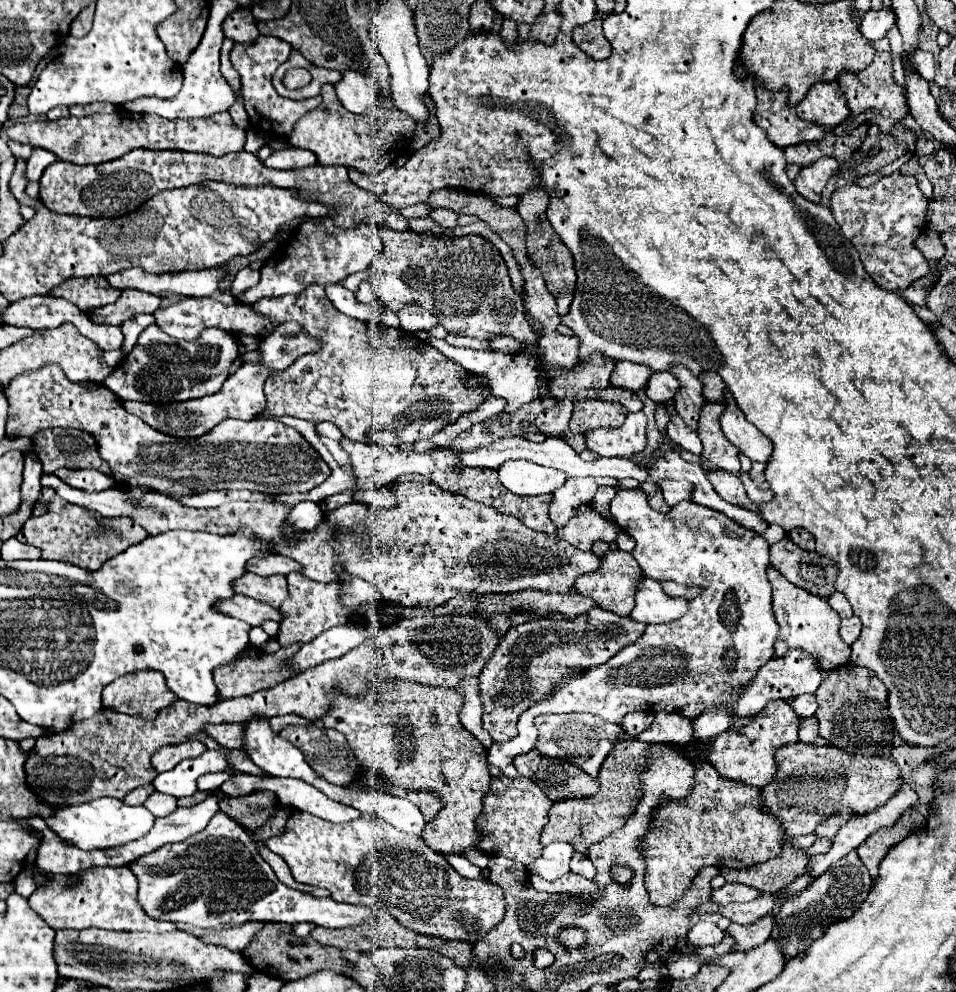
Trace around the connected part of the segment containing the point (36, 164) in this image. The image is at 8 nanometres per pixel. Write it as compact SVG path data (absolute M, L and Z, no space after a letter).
M33 148L33 154L31 154L29 162L27 162L25 178L27 178L29 182L37 182L37 180L41 178L43 170L45 170L49 164L53 164L55 160L57 160L55 154L51 154L51 152L43 150L43 148Z

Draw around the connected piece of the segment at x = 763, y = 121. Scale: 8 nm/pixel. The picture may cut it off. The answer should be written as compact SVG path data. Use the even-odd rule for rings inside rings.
M763 86L757 92L757 108L753 122L767 132L767 138L777 148L787 148L803 142L819 142L825 136L825 128L813 122L801 120L787 104L787 92L769 92Z

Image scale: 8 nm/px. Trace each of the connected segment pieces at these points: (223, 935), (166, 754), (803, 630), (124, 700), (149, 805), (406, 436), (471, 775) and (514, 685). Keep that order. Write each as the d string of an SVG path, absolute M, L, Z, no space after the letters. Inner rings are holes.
M247 922L237 928L211 932L207 936L203 936L203 940L209 944L221 944L221 946L227 946L235 952L241 952L253 940L253 936L259 932L259 928L263 928L263 926L265 926L263 922Z
M189 740L183 744L169 744L159 748L159 752L155 752L155 758L151 758L151 766L157 772L167 772L167 770L173 770L181 760L191 758L191 754L201 754L205 750L207 746L197 740Z
M767 568L769 582L773 586L773 614L779 624L779 636L775 642L777 656L783 656L789 648L799 648L821 660L825 670L835 670L849 662L851 648L839 636L839 614L827 604L827 600L809 594L803 588L787 582L775 568Z
M141 670L121 676L102 692L103 708L151 720L175 700L179 698L167 688L163 674L155 670Z
M153 792L145 804L143 804L153 816L169 816L171 812L177 810L177 798L169 796L169 794L161 794L161 792Z
M319 284L309 286L303 294L259 300L255 304L255 310L279 324L285 320L299 320L309 334L323 340L323 348L319 352L301 356L287 370L275 372L267 378L267 404L261 416L295 416L315 424L327 420L333 422L351 440L365 444L371 442L379 448L391 448L413 444L421 438L431 438L443 428L443 420L453 422L451 418L459 418L467 412L467 408L477 408L489 396L489 390L483 386L477 390L469 390L469 372L455 360L443 356L425 340L419 340L415 334L403 332L403 328L387 328L383 324L371 326L339 312L325 296L325 288Z
M375 680L371 684L371 692L363 700L351 700L349 696L335 696L335 704L331 704L331 712L327 712L327 716L323 716L323 720L321 720L325 728L335 728L335 730L343 732L345 738L347 738L347 742L349 742L349 746L353 748L353 752L361 760L361 764L367 770L381 772L387 784L401 786L401 788L411 788L411 790L431 790L431 792L439 794L439 798L445 802L445 806L437 814L437 818L425 826L423 840L425 840L425 844L429 844L431 850L437 850L437 852L453 852L453 854L461 854L465 848L477 846L479 834L477 834L477 828L475 828L475 820L477 820L477 816L479 816L479 812L483 808L483 796L487 794L489 780L491 780L491 774L489 774L489 768L487 768L487 750L477 742L477 739L468 730L461 726L461 722L459 722L461 708L463 708L463 698L457 694L455 688L427 688L423 684L411 684L411 682L405 682L405 680L395 680L395 684L383 684L383 682L377 682ZM431 716L435 716L437 722L431 724Z
M603 608L575 620L533 620L509 628L501 644L495 648L491 660L479 676L479 694L483 702L483 728L491 734L493 742L509 742L517 736L517 718L531 704L543 700L547 692L561 682L571 666L593 666L613 658L619 650L643 636L645 624L629 616L617 616Z

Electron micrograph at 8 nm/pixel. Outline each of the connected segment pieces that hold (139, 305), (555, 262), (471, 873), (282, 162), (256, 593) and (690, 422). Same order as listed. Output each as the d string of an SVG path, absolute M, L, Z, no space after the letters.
M125 288L121 290L121 296L117 302L107 304L105 308L97 308L89 312L89 318L97 324L107 324L115 326L115 322L125 322L133 318L139 312L155 312L159 308L161 300L155 294L149 292L139 292L135 288Z
M543 186L539 188L531 188L531 192L525 192L519 202L517 202L517 212L521 214L525 226L527 226L527 256L531 258L531 262L541 270L547 290L555 296L557 302L557 312L559 316L565 316L569 312L571 300L573 300L573 292L575 292L575 268L573 268L573 256L567 250L567 246L563 244L563 240L557 236L557 232L551 228L549 220L547 220L547 204L549 204L549 196L545 192Z
M443 854L443 856L445 856L445 860L447 860L461 876L465 876L465 878L477 878L477 876L481 876L481 868L473 866L465 856L447 856L447 854Z
M285 148L285 150L275 150L263 164L267 168L275 170L291 170L291 168L305 168L313 166L315 154L309 150L299 150L299 148Z
M247 572L243 578L235 580L233 588L237 592L241 592L243 596L251 596L251 598L267 602L275 608L279 608L281 602L287 598L287 580L281 574L263 578L253 572Z
M675 364L675 368L669 368L669 372L679 380L679 392L675 394L677 412L681 414L681 418L685 420L687 426L697 430L699 408L705 402L705 398L701 394L701 382L689 368L683 368L683 364Z

